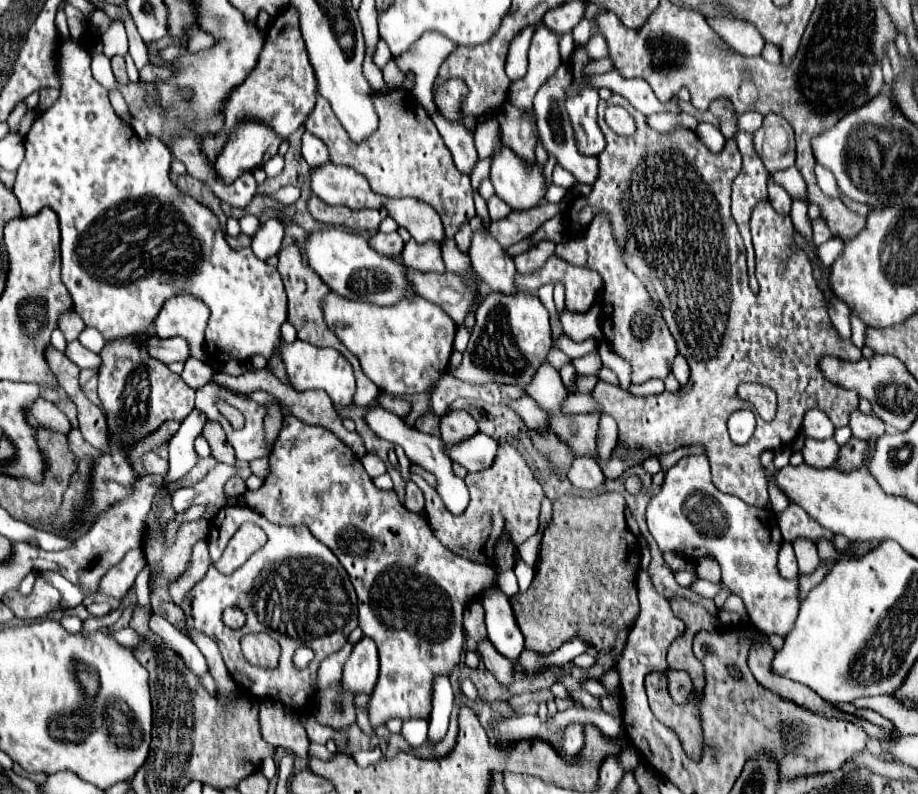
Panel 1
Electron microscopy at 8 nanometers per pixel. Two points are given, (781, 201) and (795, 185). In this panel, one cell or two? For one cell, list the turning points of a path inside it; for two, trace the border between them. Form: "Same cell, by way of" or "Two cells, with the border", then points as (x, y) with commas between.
Two cells, with the border (772, 175), (773, 180), (777, 184), (782, 185), (782, 187), (789, 193), (789, 196), (791, 196), (791, 198), (793, 199)

